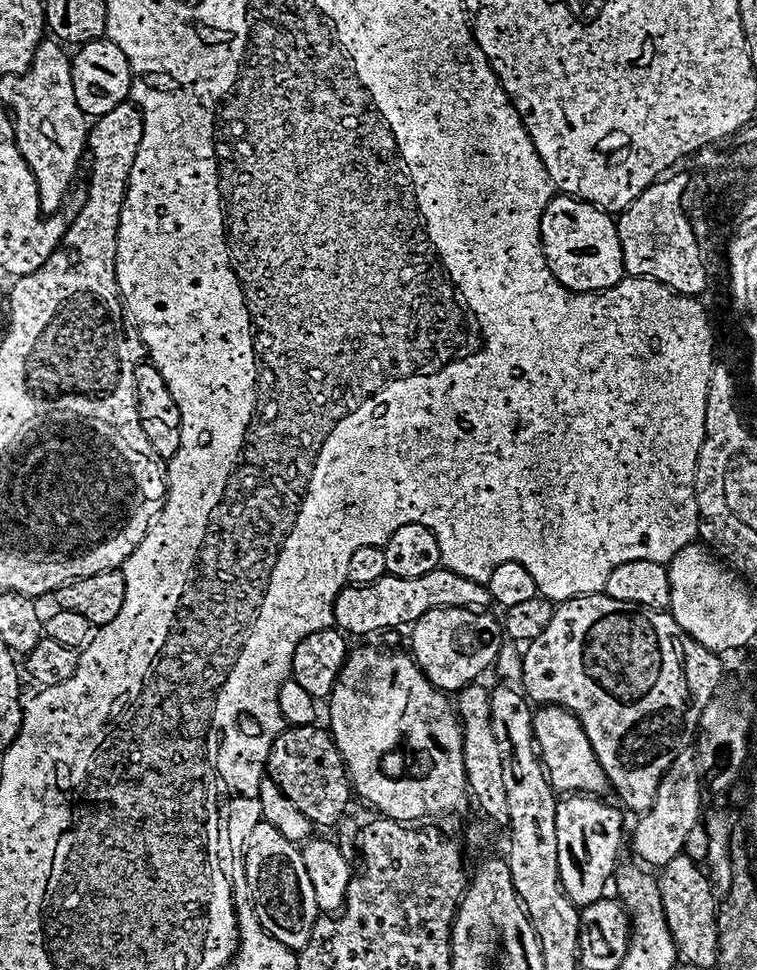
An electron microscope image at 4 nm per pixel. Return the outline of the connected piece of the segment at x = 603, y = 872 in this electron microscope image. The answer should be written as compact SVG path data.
M568 794L557 803L556 825L558 826L558 838L560 839L560 878L564 881L564 891L577 906L593 904L605 899L610 881L618 867L620 856L620 843L626 840L626 828L624 832L625 813L619 807L607 804L604 798L596 794Z

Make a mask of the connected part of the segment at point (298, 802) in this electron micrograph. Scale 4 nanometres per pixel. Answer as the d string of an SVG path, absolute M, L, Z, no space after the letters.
M315 723L294 724L280 731L268 751L266 776L280 787L282 792L290 798L290 802L294 802L294 806L298 806L298 810L302 810L302 814L306 814L306 818L312 820L313 825L332 823L335 825L347 813L344 811L348 808L348 799L353 799L354 789L346 775L344 756L338 750L331 731L327 727L316 727Z

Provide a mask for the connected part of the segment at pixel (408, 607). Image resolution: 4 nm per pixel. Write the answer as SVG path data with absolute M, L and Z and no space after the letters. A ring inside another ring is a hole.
M441 566L430 574L422 574L418 578L398 578L386 574L369 584L348 584L336 595L332 615L335 627L348 634L353 632L356 636L364 636L367 632L380 632L383 628L396 628L399 624L411 626L416 623L418 618L422 618L422 614L426 614L426 610L446 606L484 610L489 607L489 604L490 597L485 585L474 582L470 578L462 578L462 574L454 574L449 568Z

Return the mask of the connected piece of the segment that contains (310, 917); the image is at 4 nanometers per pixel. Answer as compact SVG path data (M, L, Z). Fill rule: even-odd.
M263 822L256 824L244 845L244 873L256 917L265 932L290 949L304 948L316 925L318 909L314 886L297 841L286 838L274 826Z

